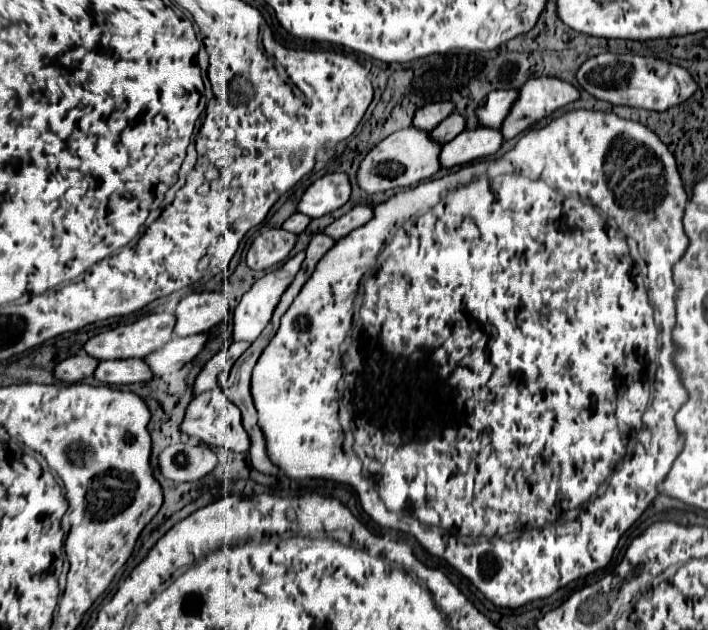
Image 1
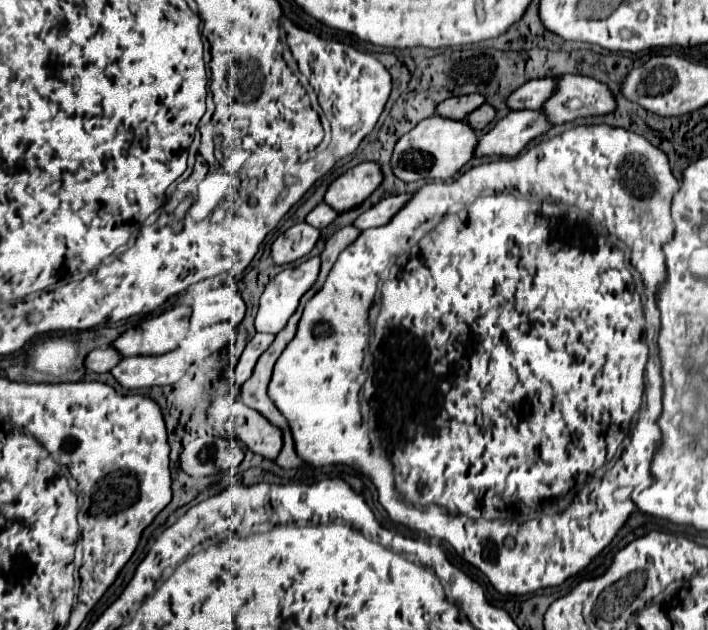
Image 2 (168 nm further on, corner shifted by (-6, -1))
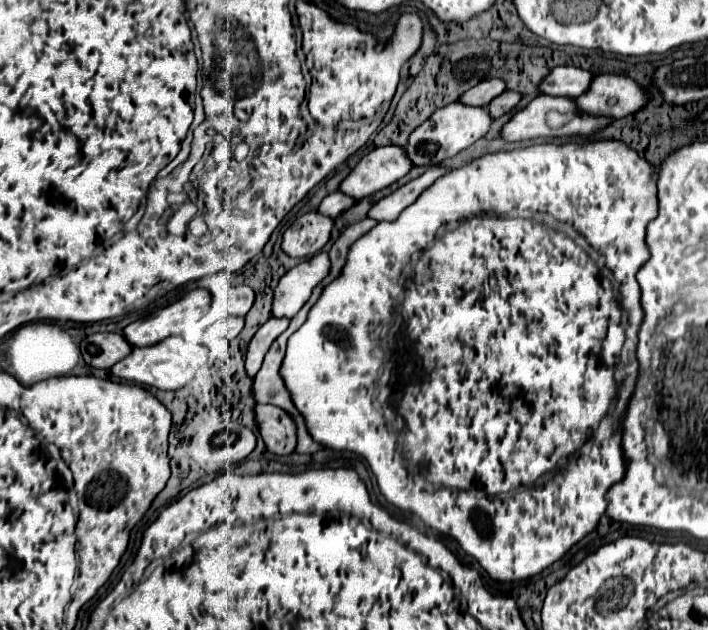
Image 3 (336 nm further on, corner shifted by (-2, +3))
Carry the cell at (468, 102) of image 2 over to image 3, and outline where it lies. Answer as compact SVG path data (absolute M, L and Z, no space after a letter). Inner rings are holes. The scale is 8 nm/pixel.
M485 80L471 90L463 92L459 102L467 106L487 106L495 96L499 96L505 90L505 84L501 80Z

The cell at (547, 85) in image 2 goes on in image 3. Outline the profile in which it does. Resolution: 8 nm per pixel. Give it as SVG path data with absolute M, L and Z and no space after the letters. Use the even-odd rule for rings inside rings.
M557 66L543 78L543 82L539 84L539 92L549 96L575 98L589 88L591 76L591 72L577 66Z

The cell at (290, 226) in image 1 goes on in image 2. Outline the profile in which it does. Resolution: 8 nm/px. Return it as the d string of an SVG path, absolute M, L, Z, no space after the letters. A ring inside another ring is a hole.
M319 204L313 212L309 212L307 222L309 222L311 226L315 226L315 228L325 228L325 226L329 226L337 216L339 216L339 212L335 212L329 204Z

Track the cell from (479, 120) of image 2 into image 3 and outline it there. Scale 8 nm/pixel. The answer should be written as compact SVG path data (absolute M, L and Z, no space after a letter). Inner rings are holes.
M503 92L503 94L499 94L497 98L493 98L491 102L489 102L489 106L487 106L487 110L489 110L489 116L491 118L499 118L499 116L503 116L505 112L509 112L509 110L513 110L517 104L519 104L519 100L521 100L521 96L517 94L517 92Z

